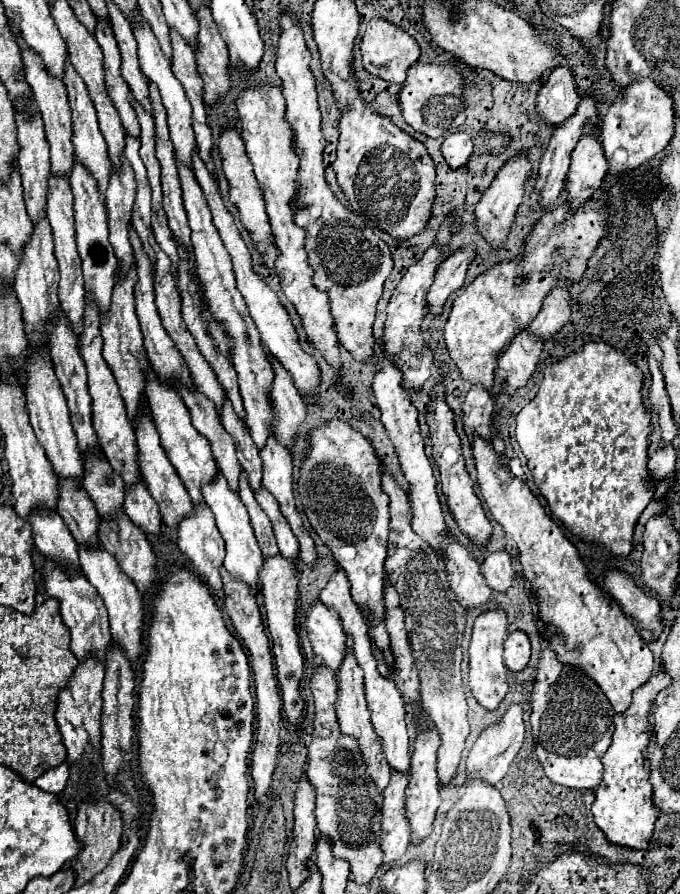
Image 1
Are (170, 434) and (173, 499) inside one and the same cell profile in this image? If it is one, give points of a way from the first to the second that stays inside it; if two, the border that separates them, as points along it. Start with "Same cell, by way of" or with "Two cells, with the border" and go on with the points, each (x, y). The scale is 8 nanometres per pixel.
Two cells, with the border (148, 414), (153, 419), (155, 428), (160, 436), (161, 446), (163, 446), (163, 450), (167, 453), (169, 462), (175, 467), (194, 505)

